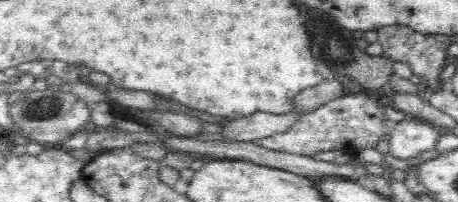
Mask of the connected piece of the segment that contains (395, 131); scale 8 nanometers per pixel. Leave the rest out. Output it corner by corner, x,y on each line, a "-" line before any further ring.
406,118
393,125
388,136
388,150
391,156
406,161
424,150
432,150
441,131
425,122

